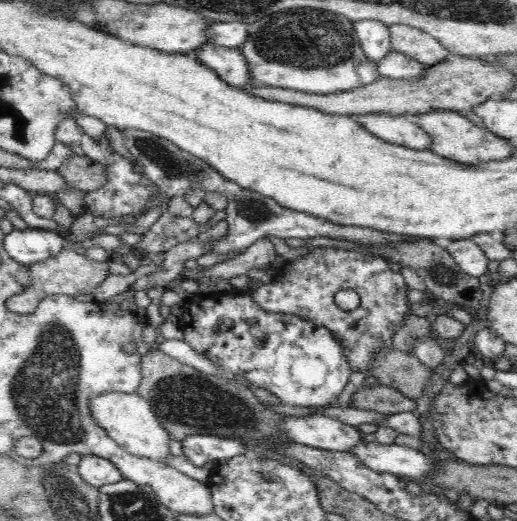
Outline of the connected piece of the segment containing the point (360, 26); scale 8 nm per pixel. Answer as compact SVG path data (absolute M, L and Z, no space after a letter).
M362 19L353 22L353 27L366 58L378 64L391 49L390 26L378 20Z

